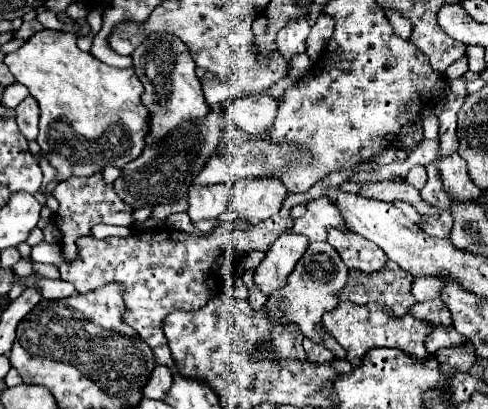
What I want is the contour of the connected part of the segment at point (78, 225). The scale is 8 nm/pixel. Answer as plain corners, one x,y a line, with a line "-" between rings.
93,174
91,178
69,178
61,184
57,184
57,188
53,190
53,196
59,202
59,212
55,216
55,222
61,222
61,232
63,232
63,252
65,258
75,258
77,256
77,246
75,240
81,236
89,236
91,226
107,222
107,224
117,224
117,226
131,226
133,218
133,208
127,206
115,192
113,186
103,182
101,174

